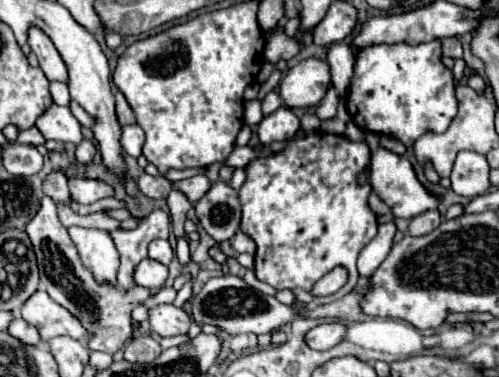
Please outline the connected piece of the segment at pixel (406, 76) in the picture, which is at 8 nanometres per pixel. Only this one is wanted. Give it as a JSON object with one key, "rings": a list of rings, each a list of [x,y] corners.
{"rings":[[[440,41],[416,47],[398,43],[360,49],[346,105],[352,121],[360,129],[390,135],[406,147],[412,147],[424,131],[444,133],[456,117],[458,103],[454,97],[452,71],[440,63]]]}

